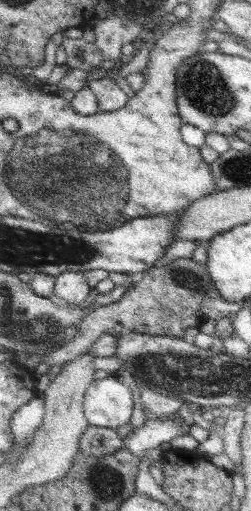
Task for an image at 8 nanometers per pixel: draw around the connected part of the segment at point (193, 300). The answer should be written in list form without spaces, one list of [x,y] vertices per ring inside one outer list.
[[[175,259],[167,265],[153,267],[143,273],[142,279],[132,288],[117,298],[119,303],[111,303],[91,310],[79,323],[79,331],[76,331],[71,339],[64,339],[63,344],[55,347],[54,351],[42,355],[43,363],[53,366],[72,361],[90,351],[91,344],[117,324],[122,325],[123,331],[127,332],[184,339],[187,329],[198,328],[206,319],[201,312],[201,304],[205,297],[217,299],[219,293],[213,287],[204,265],[199,265],[192,259]]]

